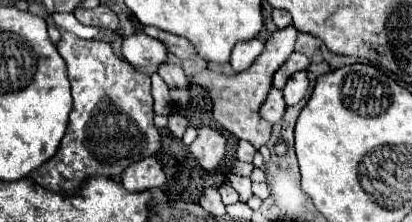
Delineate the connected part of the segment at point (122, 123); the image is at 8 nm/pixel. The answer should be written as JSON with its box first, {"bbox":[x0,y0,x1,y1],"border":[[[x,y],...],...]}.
{"bbox":[30,33,162,193],"border":[[[62,33],[58,51],[68,65],[74,105],[58,151],[30,177],[48,191],[76,193],[90,177],[114,177],[128,165],[148,155],[156,155],[162,143],[160,133],[154,127],[154,99],[148,75],[138,73],[128,61],[118,57],[106,41],[80,39],[74,33]]]}

